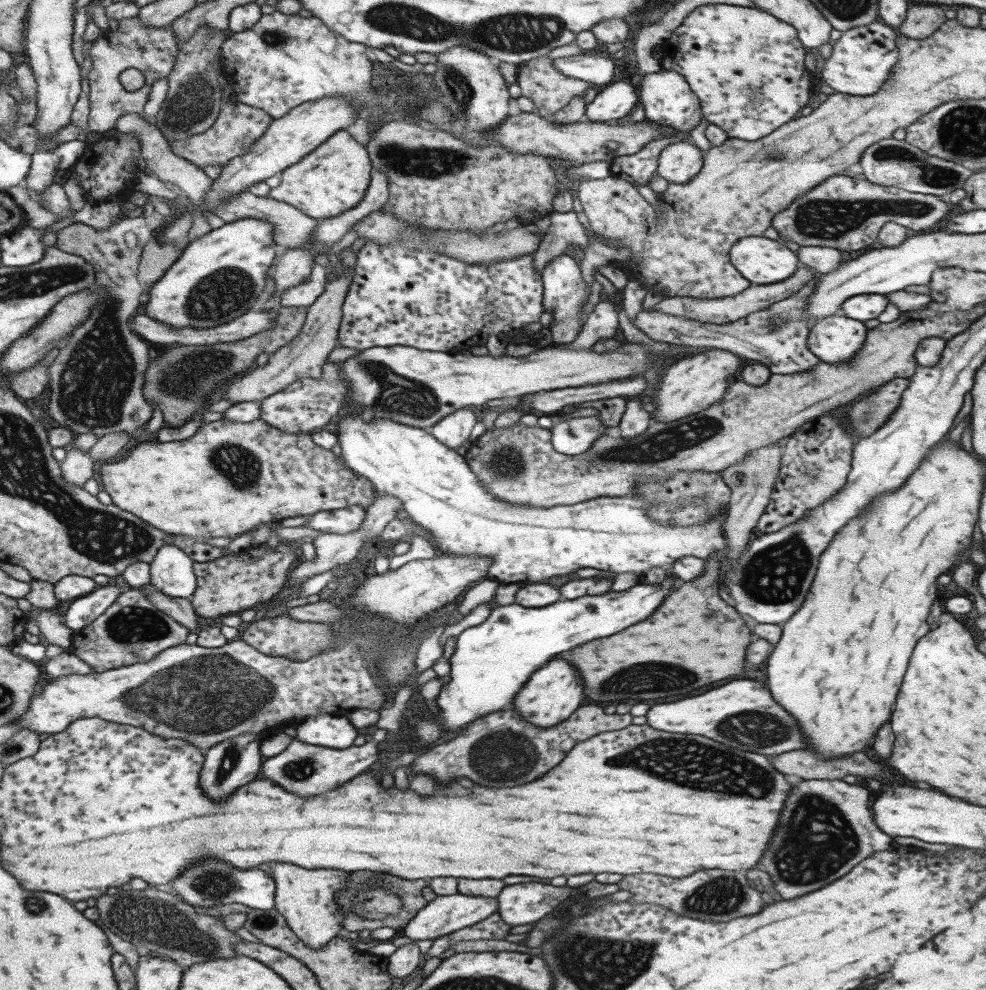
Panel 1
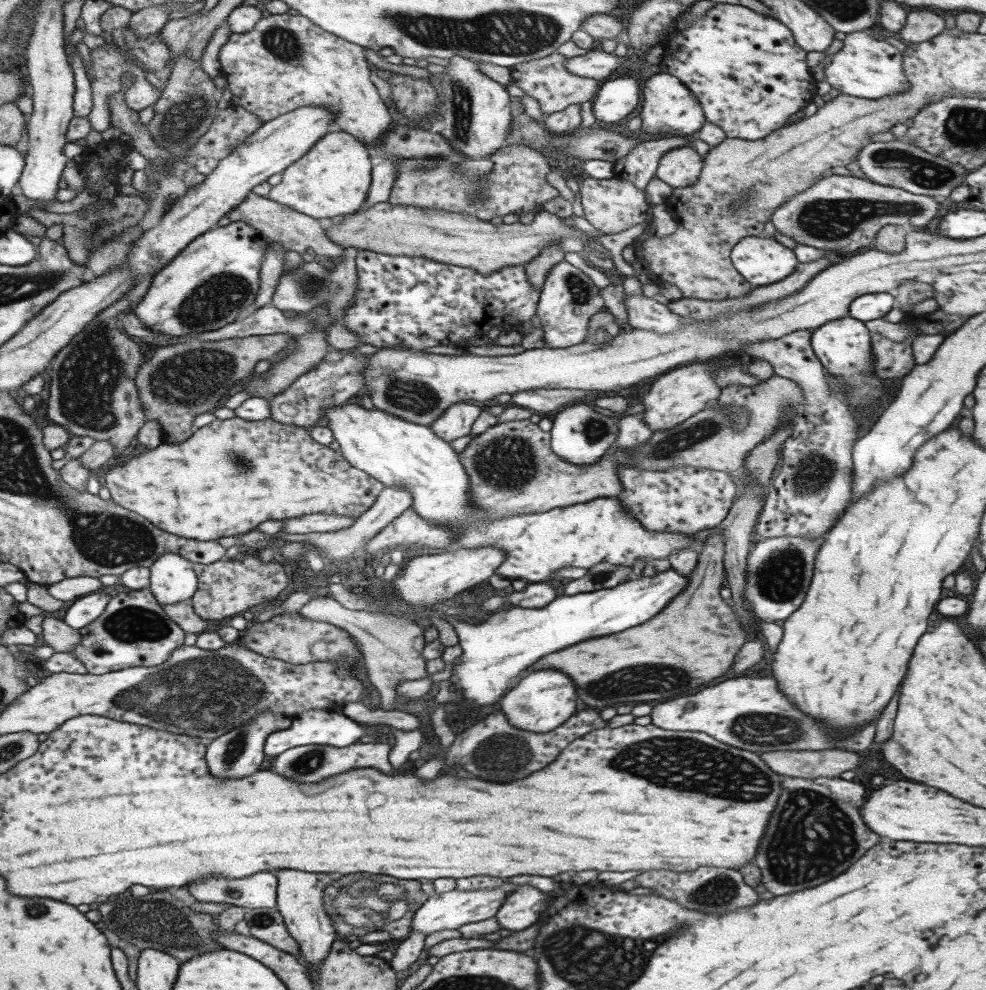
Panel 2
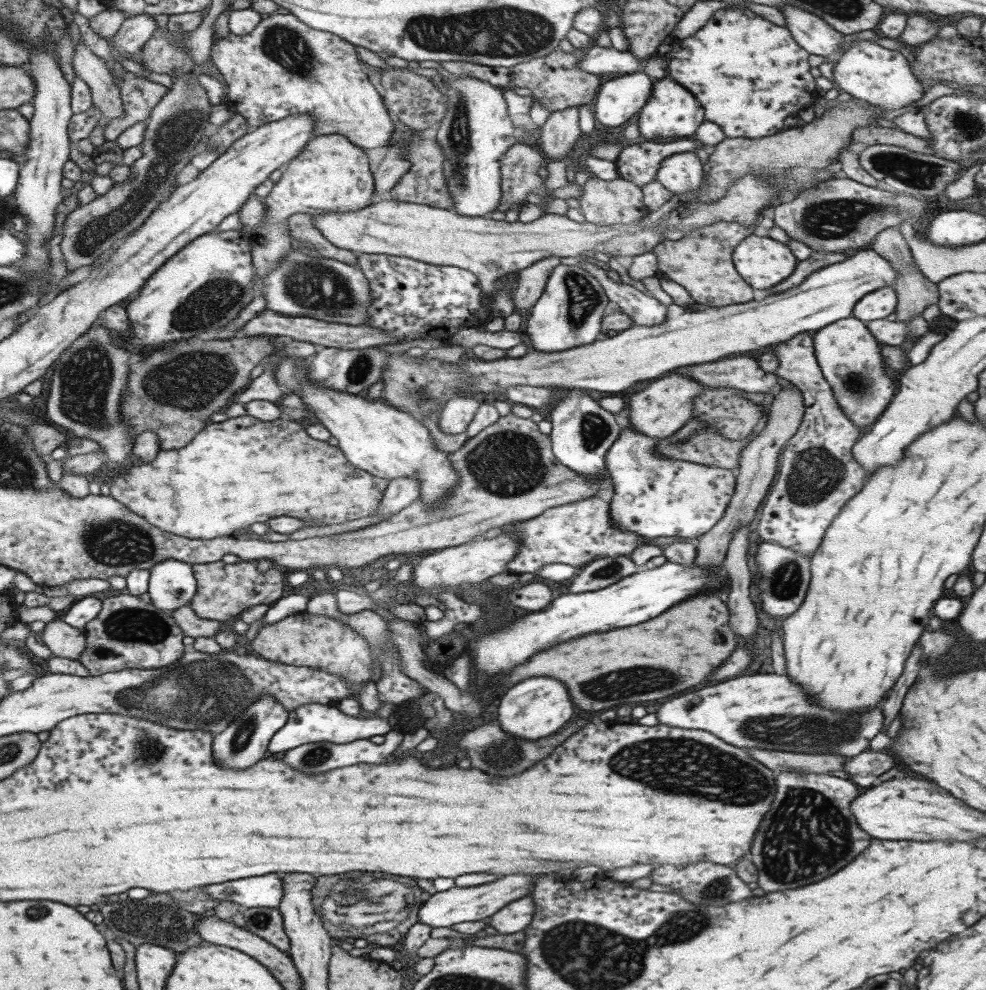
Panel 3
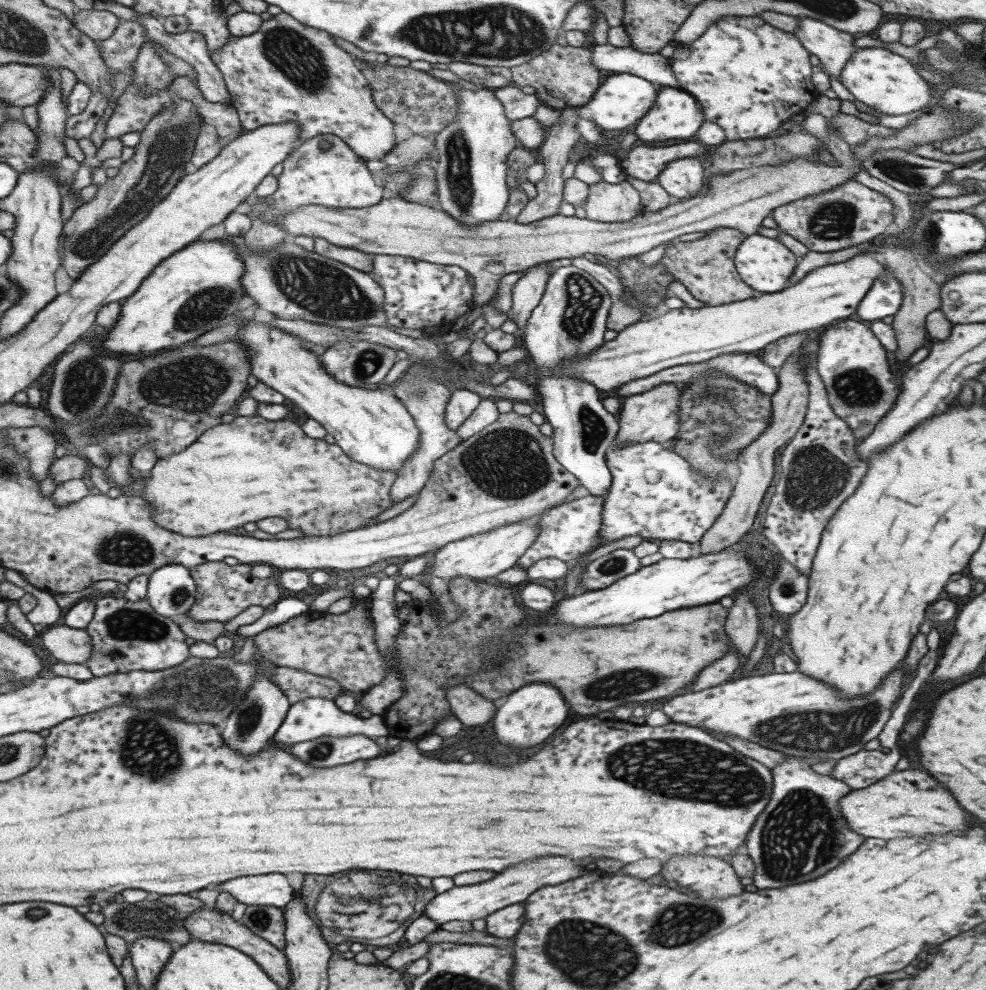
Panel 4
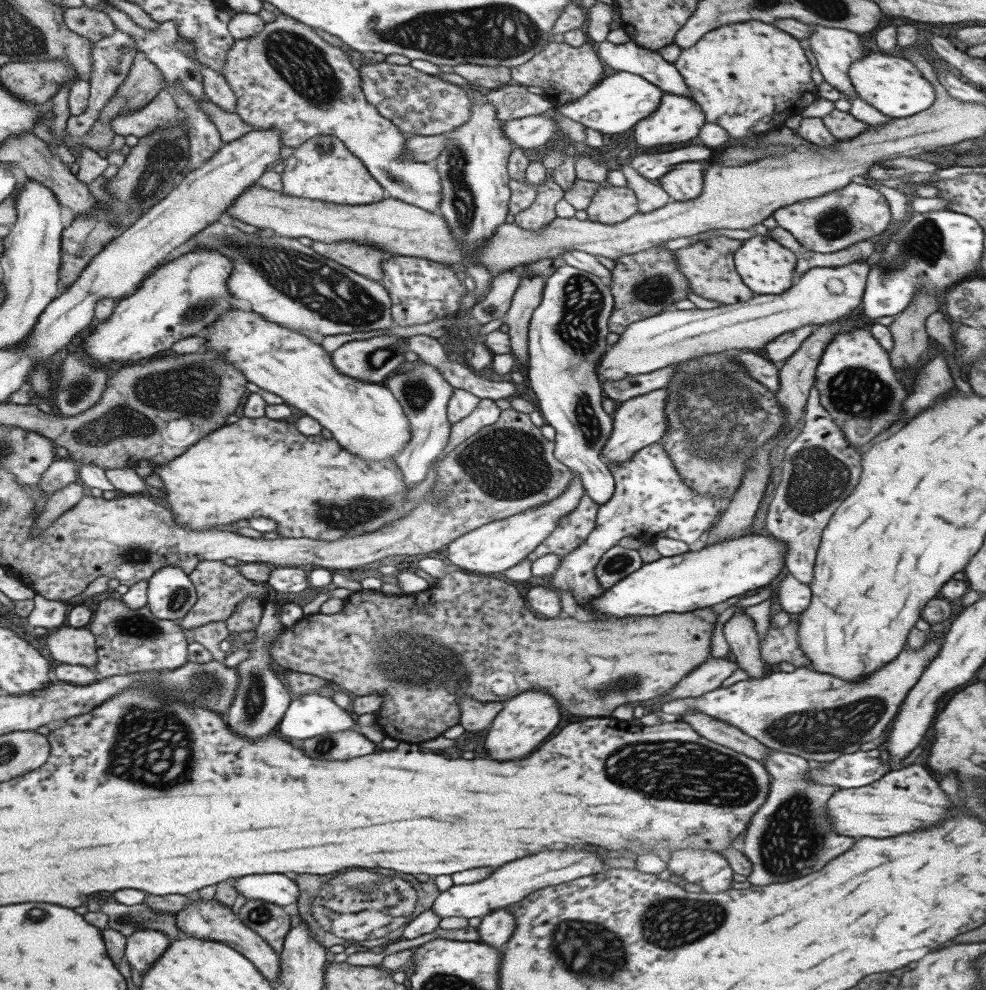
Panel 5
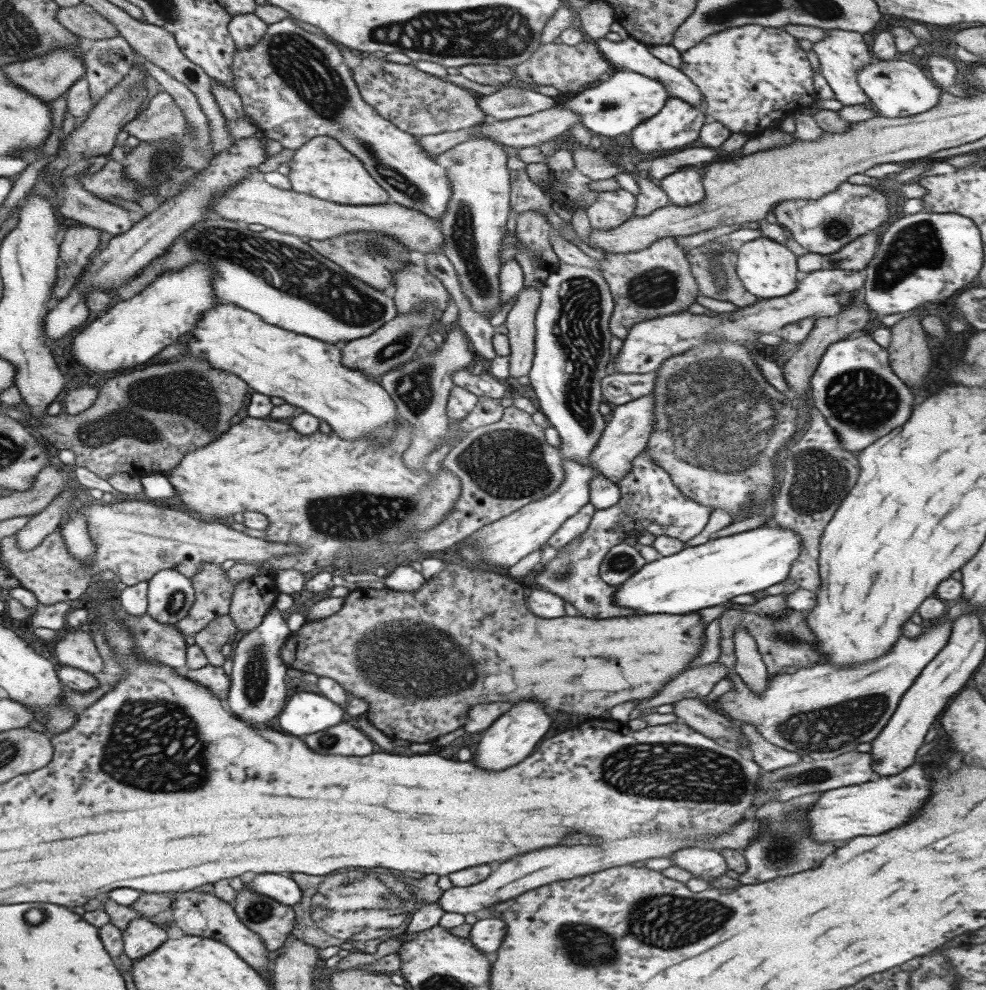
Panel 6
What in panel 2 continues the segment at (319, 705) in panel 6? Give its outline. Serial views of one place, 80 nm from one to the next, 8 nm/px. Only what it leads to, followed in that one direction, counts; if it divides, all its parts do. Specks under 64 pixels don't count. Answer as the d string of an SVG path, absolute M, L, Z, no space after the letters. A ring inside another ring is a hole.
M312 708L290 719L291 725L289 725L289 729L271 732L271 734L267 735L262 748L265 756L277 756L277 753L283 752L288 748L309 744L323 744L335 748L343 748L355 743L359 736L365 734L365 730L362 728L363 725L353 722L353 720L339 712L339 709L315 710Z

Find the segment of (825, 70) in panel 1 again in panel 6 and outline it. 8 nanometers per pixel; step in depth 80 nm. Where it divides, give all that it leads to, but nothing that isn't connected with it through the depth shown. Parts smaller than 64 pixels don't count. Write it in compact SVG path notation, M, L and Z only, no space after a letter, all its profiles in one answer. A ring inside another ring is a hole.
M873 58L856 74L856 81L863 94L869 99L871 108L877 110L879 116L901 118L913 116L937 104L941 89L928 76L921 73L917 65L904 60L888 60Z

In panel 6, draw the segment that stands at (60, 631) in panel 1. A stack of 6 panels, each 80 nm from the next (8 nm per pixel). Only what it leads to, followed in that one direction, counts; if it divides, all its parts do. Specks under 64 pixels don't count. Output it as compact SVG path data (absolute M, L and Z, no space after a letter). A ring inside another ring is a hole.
M85 631L66 632L59 640L54 641L54 650L63 665L79 668L91 676L103 672L103 659Z

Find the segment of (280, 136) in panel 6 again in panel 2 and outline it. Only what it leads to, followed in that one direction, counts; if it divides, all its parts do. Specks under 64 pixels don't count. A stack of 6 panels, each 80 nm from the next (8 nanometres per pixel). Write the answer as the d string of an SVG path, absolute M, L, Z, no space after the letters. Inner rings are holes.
M270 14L261 17L246 33L231 33L217 53L220 72L227 81L231 97L230 103L248 110L262 122L277 118L290 110L302 106L315 105L330 110L336 118L331 131L345 131L351 136L360 136L363 144L373 146L391 126L386 99L377 95L377 90L369 78L369 63L365 60L363 47L353 45L325 32L315 23L301 15Z

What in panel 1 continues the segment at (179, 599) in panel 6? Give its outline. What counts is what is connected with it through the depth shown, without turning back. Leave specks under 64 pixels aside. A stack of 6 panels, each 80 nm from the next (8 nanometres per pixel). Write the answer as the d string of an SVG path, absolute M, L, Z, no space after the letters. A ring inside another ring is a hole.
M163 545L149 563L149 584L170 597L187 598L193 594L196 578L192 560L173 545Z

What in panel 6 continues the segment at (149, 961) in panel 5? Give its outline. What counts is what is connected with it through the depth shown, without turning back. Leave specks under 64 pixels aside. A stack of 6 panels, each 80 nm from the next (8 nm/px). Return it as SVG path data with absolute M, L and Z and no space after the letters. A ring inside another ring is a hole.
M141 916L129 921L122 936L122 960L133 961L146 957L168 938L166 930Z

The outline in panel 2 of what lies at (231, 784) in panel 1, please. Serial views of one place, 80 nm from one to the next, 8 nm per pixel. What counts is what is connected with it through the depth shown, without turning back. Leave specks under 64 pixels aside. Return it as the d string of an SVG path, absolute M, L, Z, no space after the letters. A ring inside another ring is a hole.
M263 710L257 713L250 722L243 723L241 727L231 729L229 733L221 734L217 738L206 743L204 759L207 764L209 774L215 778L243 778L259 770L263 758L262 751L264 740L271 732L289 729L291 719L282 715L273 715L271 710Z

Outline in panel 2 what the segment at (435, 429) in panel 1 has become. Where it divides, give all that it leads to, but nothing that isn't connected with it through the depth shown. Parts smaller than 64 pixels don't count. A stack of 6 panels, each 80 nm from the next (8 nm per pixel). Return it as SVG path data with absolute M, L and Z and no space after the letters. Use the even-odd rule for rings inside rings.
M456 402L430 424L431 432L445 442L467 436L473 421L481 411L479 407L472 403Z

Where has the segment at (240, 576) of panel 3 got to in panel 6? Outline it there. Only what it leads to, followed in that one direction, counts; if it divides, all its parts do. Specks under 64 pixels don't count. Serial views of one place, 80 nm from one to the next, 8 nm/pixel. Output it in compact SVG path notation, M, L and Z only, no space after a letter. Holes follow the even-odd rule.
M203 563L190 578L194 601L187 614L173 624L182 635L196 633L213 618L228 614L231 595L237 583L229 581L226 570L219 566Z

